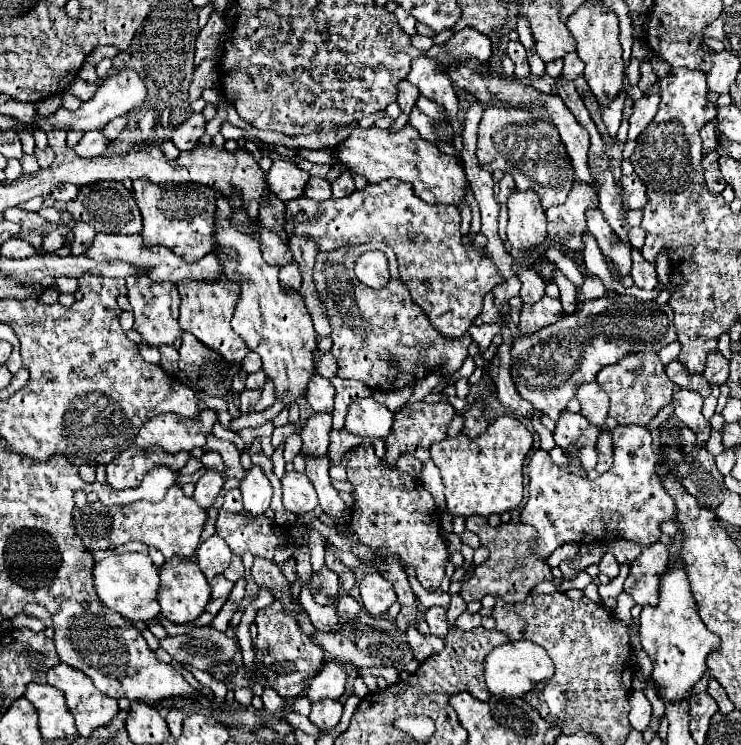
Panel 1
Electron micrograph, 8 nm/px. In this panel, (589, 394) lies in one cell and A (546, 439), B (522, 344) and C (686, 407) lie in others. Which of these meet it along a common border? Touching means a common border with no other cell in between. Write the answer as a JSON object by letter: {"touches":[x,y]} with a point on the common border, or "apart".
{"A":"apart","B":{"touches":[583,384]},"C":"apart"}

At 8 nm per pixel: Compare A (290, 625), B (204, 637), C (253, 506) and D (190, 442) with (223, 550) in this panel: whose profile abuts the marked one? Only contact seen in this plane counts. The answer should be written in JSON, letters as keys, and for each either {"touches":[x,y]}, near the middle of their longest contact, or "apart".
{"A":"apart","B":"apart","C":"apart","D":"apart"}

